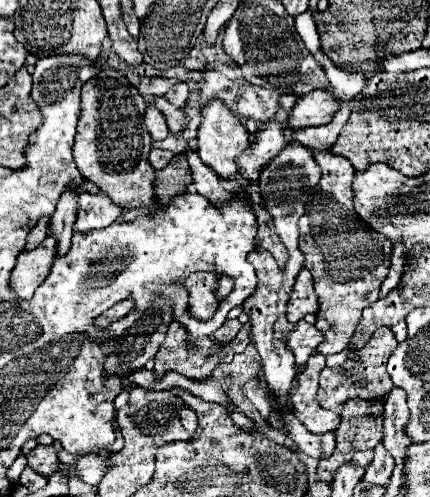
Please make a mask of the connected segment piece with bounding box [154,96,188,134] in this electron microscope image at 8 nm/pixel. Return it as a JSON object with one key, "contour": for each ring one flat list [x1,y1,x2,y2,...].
{"contour":[[154,98,154,104,162,110,162,114,166,116,166,122,168,122,168,128,172,134,182,134,186,130,186,124,188,124,188,118,184,114,184,108,176,108,174,104,170,104,166,98]]}

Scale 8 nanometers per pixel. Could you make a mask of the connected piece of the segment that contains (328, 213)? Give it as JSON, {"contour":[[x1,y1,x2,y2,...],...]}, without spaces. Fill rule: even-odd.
{"contour":[[316,152,314,158,322,168,322,178,316,186,316,196,312,206,306,206,300,218,300,252,304,254,304,268,312,272,316,294,320,300,320,310,316,314,316,328,324,332,326,340,318,346,318,352,328,356,342,352,362,318,362,310,378,300,380,286,388,276,392,244,386,236,370,232,358,214,354,212,354,168,332,152]]}

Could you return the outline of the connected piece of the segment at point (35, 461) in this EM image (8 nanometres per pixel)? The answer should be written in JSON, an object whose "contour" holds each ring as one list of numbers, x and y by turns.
{"contour":[[36,446,26,458,28,458,28,466,46,478,58,470,58,462,60,462,54,446]]}

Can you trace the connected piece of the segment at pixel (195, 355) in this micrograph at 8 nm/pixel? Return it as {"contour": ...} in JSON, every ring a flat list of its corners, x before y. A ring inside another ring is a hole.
{"contour":[[174,320,170,324,170,330,166,334,166,340,162,344,162,348,158,350,158,356,154,358,156,366,154,366,154,374,156,374,156,380,160,380,166,372,178,372,186,378,192,378,192,380,206,380,212,376,214,368,220,364,220,360,224,358,226,350,222,350,226,344,230,344,230,340,234,340,234,336,240,332,242,324,238,320,226,320,214,334,210,336,200,336,196,340,190,340,186,336,186,328]]}

